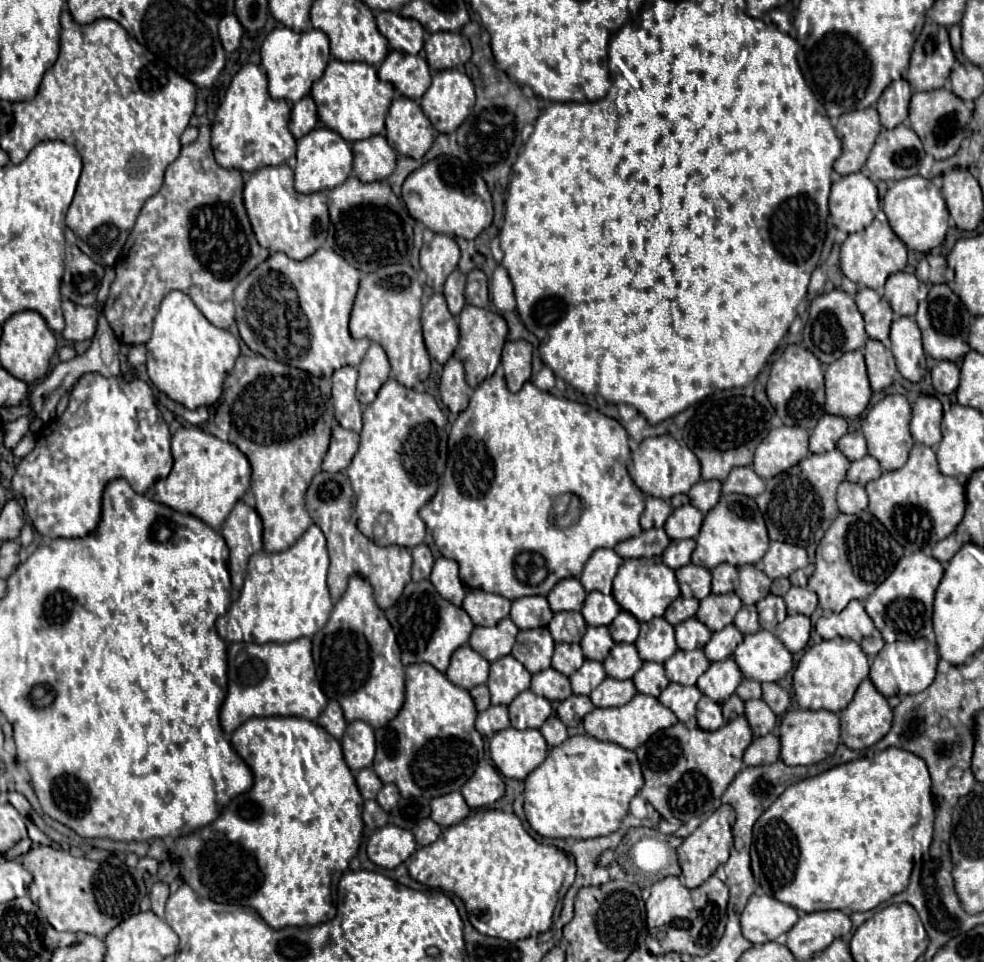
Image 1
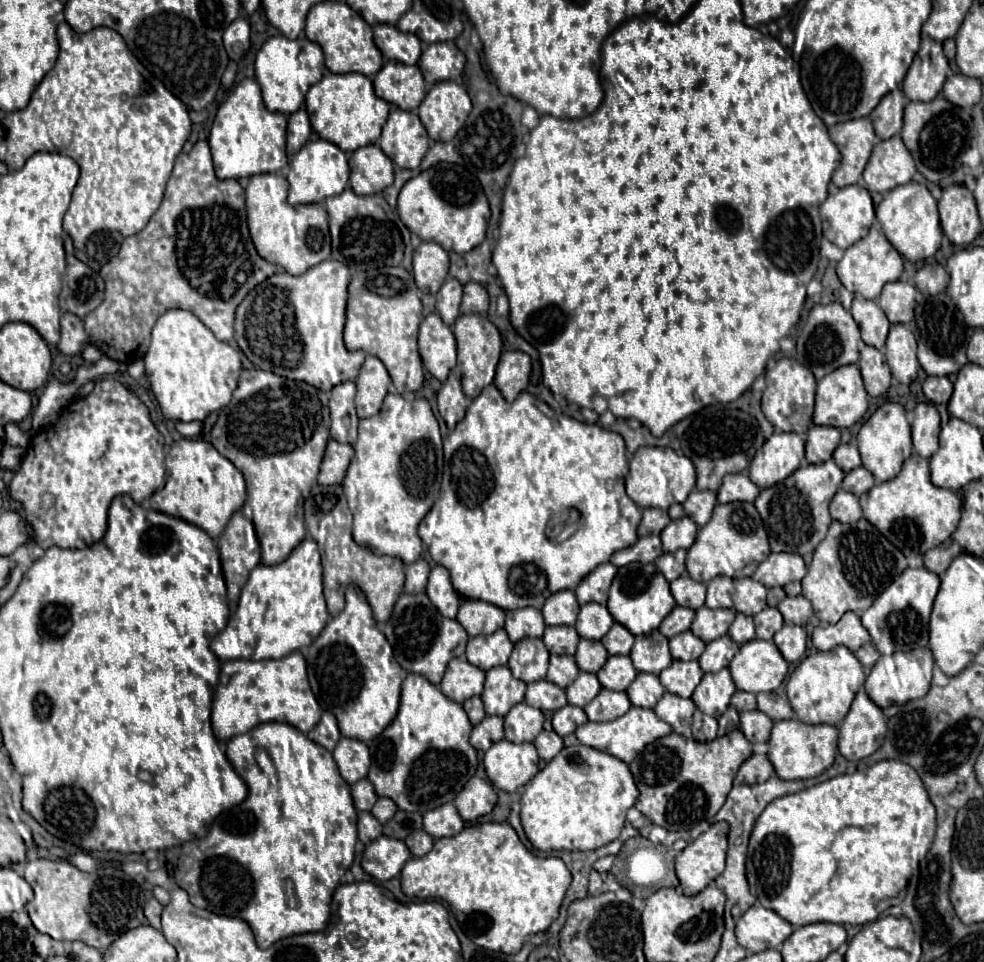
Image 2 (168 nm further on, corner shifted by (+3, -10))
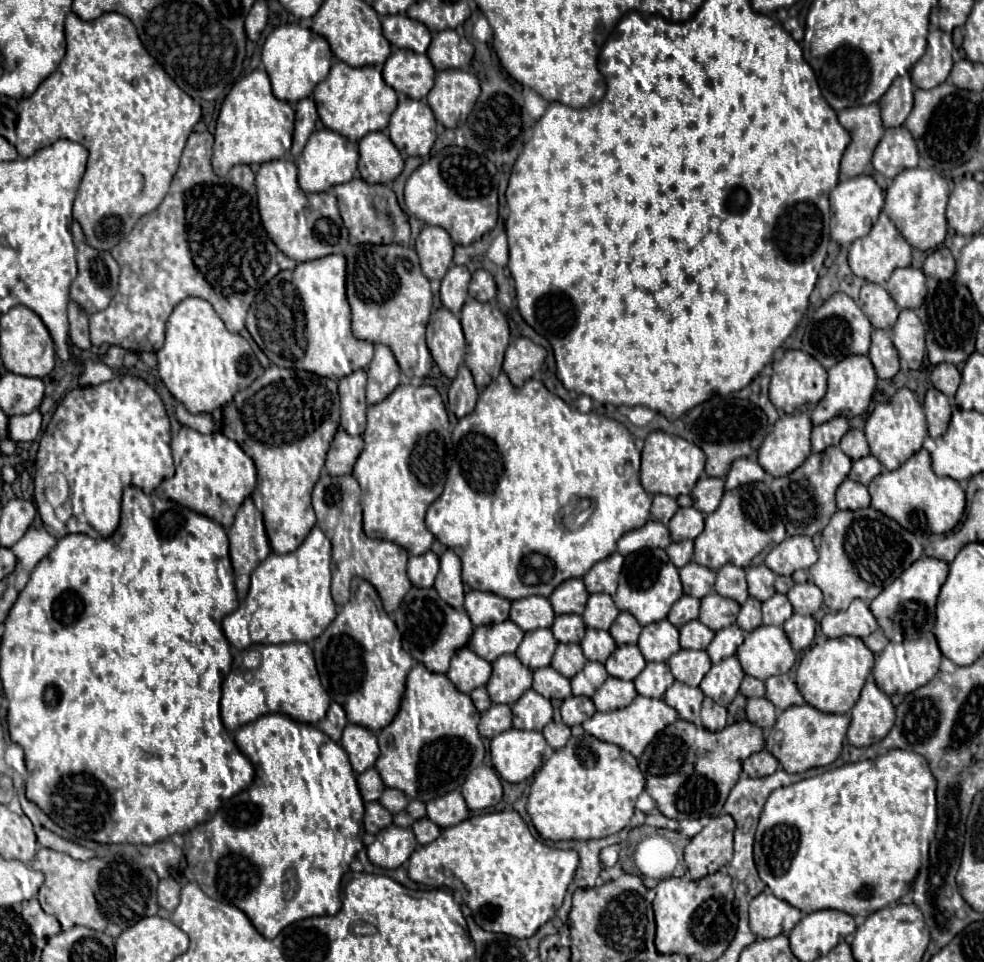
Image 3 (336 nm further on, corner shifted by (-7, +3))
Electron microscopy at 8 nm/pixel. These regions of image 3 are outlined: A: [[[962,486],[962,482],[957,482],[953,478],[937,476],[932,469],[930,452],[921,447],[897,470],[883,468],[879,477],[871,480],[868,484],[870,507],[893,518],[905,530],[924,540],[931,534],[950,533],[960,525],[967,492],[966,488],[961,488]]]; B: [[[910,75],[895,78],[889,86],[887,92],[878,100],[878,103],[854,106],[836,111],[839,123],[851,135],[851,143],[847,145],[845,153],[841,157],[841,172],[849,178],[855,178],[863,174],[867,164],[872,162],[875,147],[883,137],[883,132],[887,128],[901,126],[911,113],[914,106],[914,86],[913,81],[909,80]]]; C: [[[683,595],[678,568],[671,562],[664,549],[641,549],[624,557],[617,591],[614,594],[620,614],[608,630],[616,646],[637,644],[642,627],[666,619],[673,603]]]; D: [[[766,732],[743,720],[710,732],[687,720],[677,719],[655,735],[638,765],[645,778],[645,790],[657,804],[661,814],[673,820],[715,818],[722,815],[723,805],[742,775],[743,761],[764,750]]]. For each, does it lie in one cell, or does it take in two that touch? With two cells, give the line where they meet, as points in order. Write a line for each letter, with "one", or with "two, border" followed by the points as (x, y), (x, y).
A: one
B: two, border (878, 102), (881, 122), (885, 128)
C: two, border (620, 611), (627, 611), (641, 627)
D: one

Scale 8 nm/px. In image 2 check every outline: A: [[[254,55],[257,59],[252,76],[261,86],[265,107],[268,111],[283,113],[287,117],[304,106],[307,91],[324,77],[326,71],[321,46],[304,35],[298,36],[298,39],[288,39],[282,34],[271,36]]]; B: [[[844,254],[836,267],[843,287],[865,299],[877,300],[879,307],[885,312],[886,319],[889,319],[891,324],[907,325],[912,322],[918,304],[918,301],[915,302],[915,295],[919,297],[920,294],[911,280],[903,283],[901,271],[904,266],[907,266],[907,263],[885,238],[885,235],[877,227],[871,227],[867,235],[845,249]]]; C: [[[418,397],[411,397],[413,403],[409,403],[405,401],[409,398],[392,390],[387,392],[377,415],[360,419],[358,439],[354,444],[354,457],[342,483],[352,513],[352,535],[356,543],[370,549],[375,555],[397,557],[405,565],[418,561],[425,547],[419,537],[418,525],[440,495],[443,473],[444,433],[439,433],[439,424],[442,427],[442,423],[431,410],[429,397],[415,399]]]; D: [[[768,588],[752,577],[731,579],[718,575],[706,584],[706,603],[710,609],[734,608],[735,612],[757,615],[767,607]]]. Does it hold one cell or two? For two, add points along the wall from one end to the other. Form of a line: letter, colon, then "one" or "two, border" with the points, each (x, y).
A: one
B: two, border (902, 278), (887, 282), (882, 287), (877, 299)
C: one
D: two, border (734, 580), (732, 595), (734, 607)

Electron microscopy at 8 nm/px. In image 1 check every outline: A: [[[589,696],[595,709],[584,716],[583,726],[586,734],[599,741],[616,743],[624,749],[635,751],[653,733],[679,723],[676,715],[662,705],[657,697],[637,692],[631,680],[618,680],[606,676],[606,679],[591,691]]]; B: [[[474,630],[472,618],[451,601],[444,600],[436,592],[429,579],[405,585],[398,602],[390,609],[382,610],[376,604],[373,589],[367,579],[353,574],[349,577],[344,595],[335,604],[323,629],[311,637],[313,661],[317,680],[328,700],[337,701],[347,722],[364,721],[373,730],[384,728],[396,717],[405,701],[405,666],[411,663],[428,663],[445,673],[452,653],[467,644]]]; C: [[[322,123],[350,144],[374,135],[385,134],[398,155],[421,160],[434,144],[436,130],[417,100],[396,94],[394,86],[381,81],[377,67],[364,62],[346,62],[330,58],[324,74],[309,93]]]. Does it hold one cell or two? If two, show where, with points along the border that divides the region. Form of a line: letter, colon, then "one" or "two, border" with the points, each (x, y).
A: two, border (637, 694), (619, 706), (595, 708)
B: two, border (385, 610), (384, 615), (395, 635), (396, 644), (400, 651), (400, 660), (404, 666)
C: two, border (397, 94), (392, 99), (385, 115), (384, 132)

